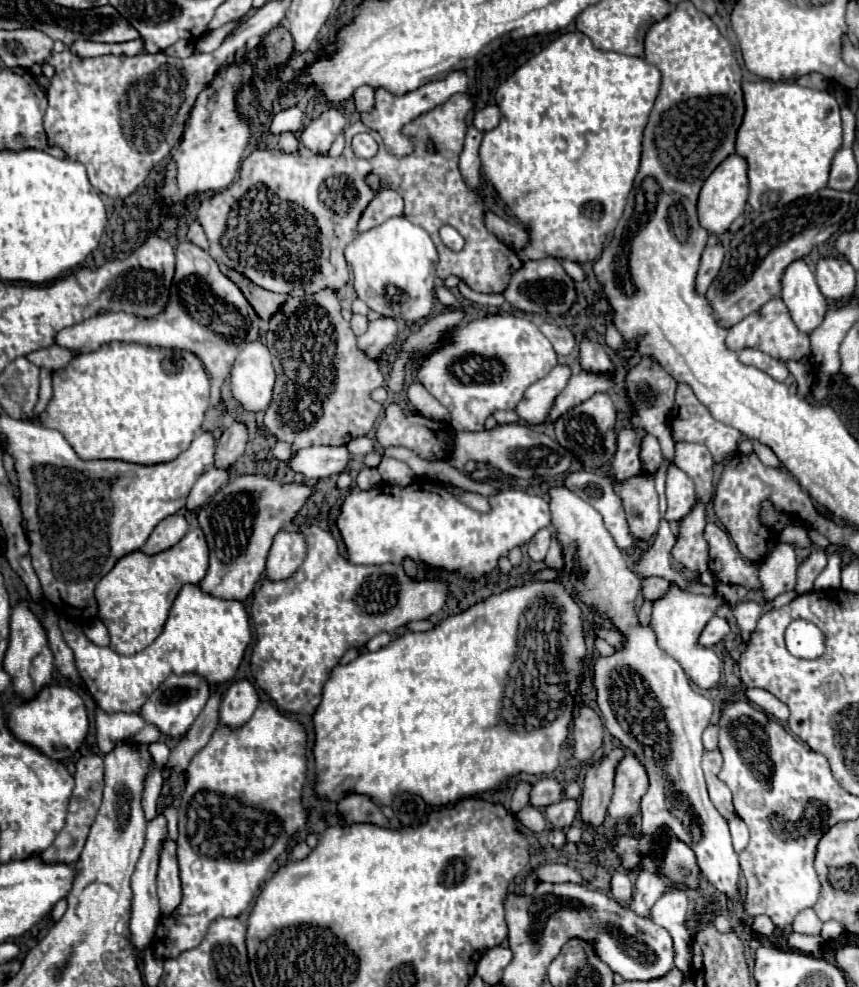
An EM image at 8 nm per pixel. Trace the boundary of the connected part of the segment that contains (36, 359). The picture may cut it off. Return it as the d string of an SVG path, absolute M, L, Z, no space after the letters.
M52 345L40 351L34 351L28 355L28 361L32 361L38 367L46 367L50 371L58 371L62 367L66 367L74 357L78 357L80 353L72 351L72 349L64 349L60 345Z

